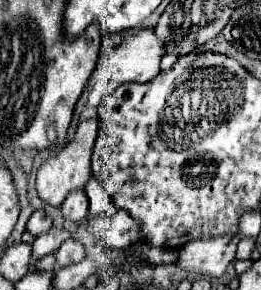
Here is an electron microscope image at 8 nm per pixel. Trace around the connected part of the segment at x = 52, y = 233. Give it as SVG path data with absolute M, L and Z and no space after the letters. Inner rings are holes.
M49 228L45 234L37 236L37 240L33 242L33 254L31 254L33 262L31 262L31 268L35 268L39 258L43 258L47 254L53 254L69 238L71 238L71 234L65 228Z

